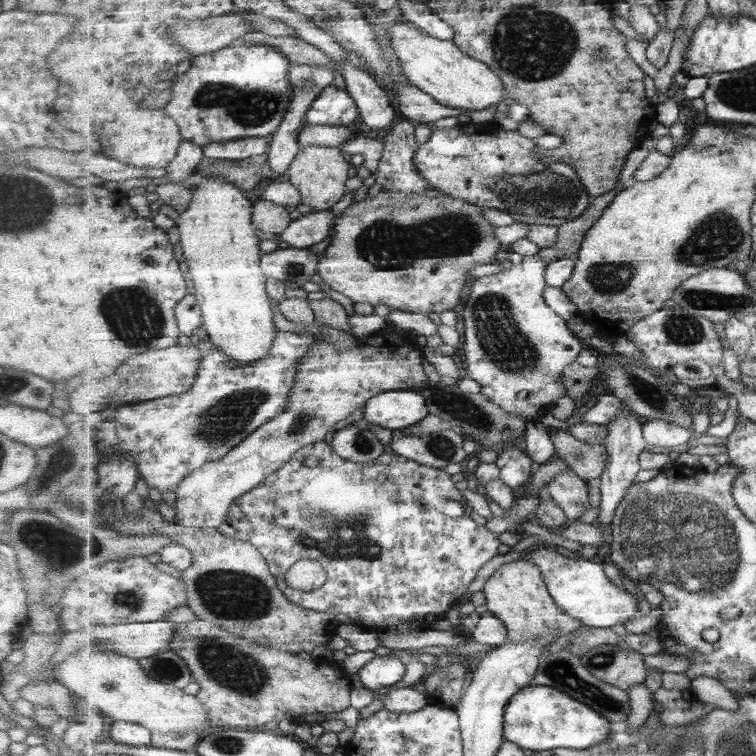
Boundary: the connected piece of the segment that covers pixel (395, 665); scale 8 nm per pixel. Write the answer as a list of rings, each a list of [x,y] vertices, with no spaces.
[[[375,655],[365,666],[357,669],[359,681],[369,691],[395,686],[405,678],[406,672],[406,664],[403,664],[397,656]]]

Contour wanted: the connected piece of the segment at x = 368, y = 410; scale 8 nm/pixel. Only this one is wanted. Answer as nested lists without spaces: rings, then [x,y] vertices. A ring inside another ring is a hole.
[[[390,390],[377,394],[363,408],[363,418],[391,431],[415,426],[429,413],[425,396],[415,390]]]

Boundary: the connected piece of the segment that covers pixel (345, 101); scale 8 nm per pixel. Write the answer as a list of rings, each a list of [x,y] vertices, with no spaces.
[[[329,85],[313,102],[306,118],[307,124],[311,125],[352,126],[360,118],[360,110],[347,89],[340,90],[337,86]]]

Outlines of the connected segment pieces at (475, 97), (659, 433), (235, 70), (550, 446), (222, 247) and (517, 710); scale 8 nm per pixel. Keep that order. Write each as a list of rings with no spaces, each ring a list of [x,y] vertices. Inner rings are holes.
[[[408,20],[389,26],[393,49],[399,57],[399,65],[411,83],[431,94],[437,102],[451,108],[487,110],[505,100],[505,83],[496,71],[481,61],[465,54],[452,39],[438,40],[426,34]]]
[[[655,419],[644,423],[643,437],[649,446],[673,448],[673,446],[687,444],[694,437],[694,431],[667,420]]]
[[[238,43],[217,52],[193,56],[190,69],[171,84],[171,100],[165,111],[180,126],[184,139],[205,147],[213,142],[236,141],[247,137],[264,137],[277,132],[291,104],[291,59],[267,43]]]
[[[529,421],[525,432],[523,447],[527,454],[540,465],[549,462],[557,454],[553,440],[553,429],[541,422]]]
[[[203,176],[197,179],[197,187],[193,189],[193,199],[188,210],[180,214],[175,227],[179,231],[180,245],[184,262],[189,269],[193,290],[201,305],[203,327],[207,332],[213,348],[225,352],[233,364],[245,366],[269,356],[276,341],[275,322],[273,316],[277,312],[271,308],[271,296],[267,290],[268,277],[261,269],[261,238],[257,238],[257,229],[253,223],[253,212],[256,202],[247,198],[245,191],[227,181],[223,177]]]
[[[537,684],[515,694],[507,706],[504,722],[506,740],[532,752],[561,748],[588,750],[608,740],[613,732],[610,721],[599,711],[564,691]]]

